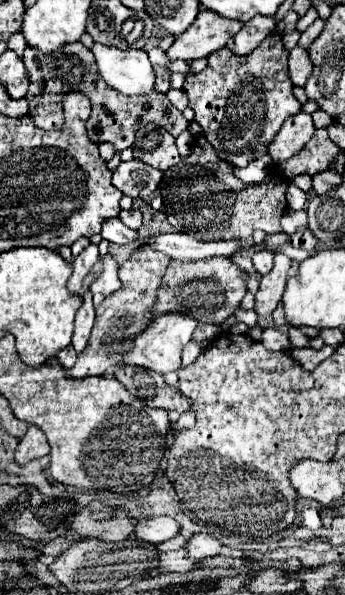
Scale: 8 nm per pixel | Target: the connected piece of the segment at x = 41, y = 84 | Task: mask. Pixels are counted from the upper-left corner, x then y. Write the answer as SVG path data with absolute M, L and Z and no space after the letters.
M81 42L67 44L57 52L41 54L35 48L25 50L25 68L29 74L29 92L25 100L29 102L29 116L35 126L43 130L53 130L63 126L63 96L67 92L83 92L91 100L91 116L87 120L87 136L95 144L111 142L117 152L129 148L135 140L135 132L149 122L165 128L175 138L189 126L183 114L167 100L165 94L153 92L147 96L125 96L105 84L101 74L97 72L97 64L93 52L85 48Z

